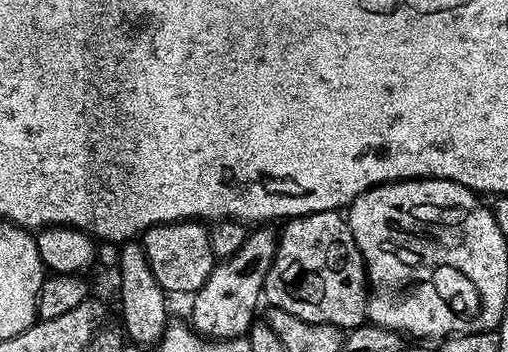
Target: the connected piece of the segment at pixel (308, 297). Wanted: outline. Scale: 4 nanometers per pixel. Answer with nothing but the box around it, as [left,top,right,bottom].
[263,209,369,331]

